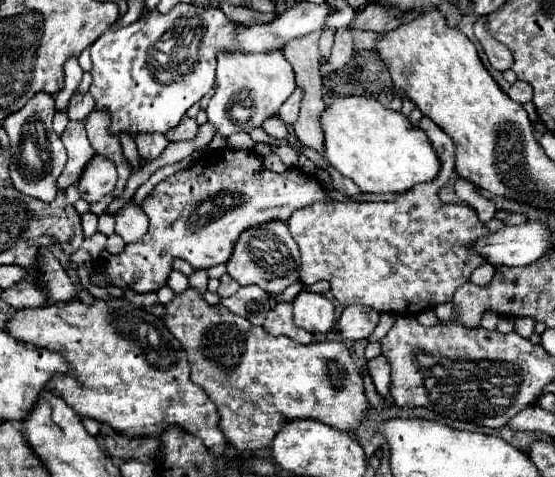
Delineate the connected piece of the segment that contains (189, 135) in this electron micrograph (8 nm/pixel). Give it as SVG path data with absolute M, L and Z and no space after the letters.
M185 117L185 119L177 125L177 129L171 129L171 131L167 133L167 137L169 137L169 141L193 139L193 137L197 135L197 129L199 129L197 121L195 121L195 119L187 119L187 117Z

